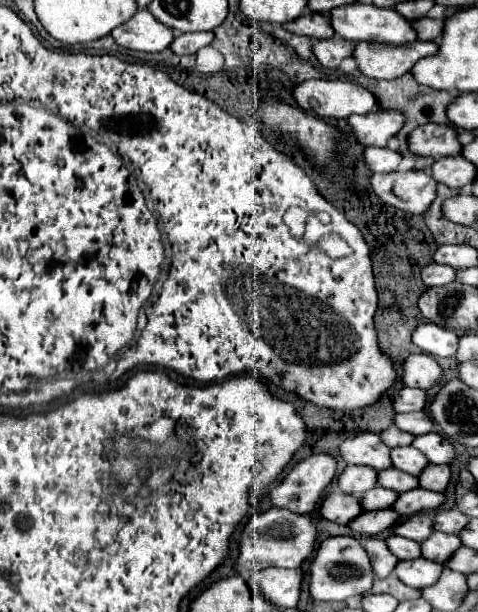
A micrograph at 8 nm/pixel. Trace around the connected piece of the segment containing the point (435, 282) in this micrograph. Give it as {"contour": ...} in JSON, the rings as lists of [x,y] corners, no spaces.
{"contour":[[[429,264],[421,270],[421,278],[427,286],[445,286],[449,282],[455,282],[457,270],[443,264]]]}

